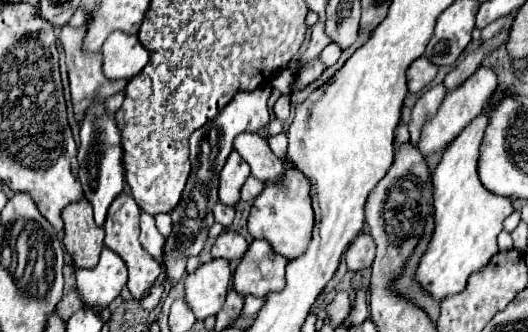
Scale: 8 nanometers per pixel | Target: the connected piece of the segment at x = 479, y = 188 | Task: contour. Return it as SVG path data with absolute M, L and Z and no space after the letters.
M496 90L486 110L464 128L464 132L448 146L442 154L440 164L432 172L434 186L434 234L420 258L420 264L414 272L414 280L420 288L430 294L434 300L442 302L448 296L454 296L466 288L468 276L498 252L498 234L502 232L502 222L508 214L512 214L510 198L496 196L488 192L478 180L478 148L484 136L484 126L488 124L488 108L496 106L496 102L504 96L502 90Z

